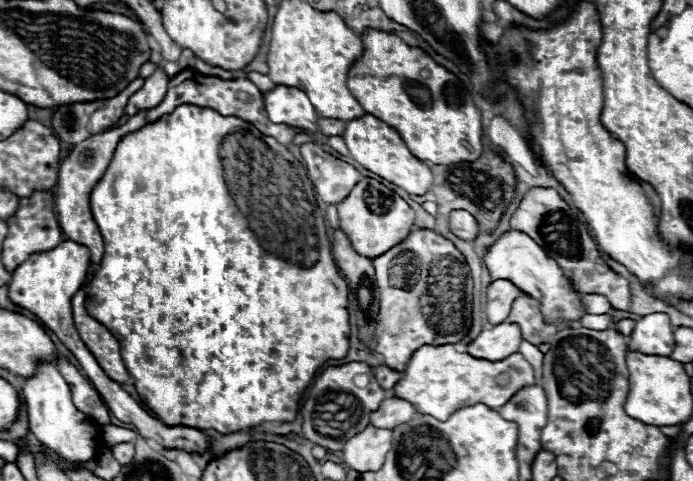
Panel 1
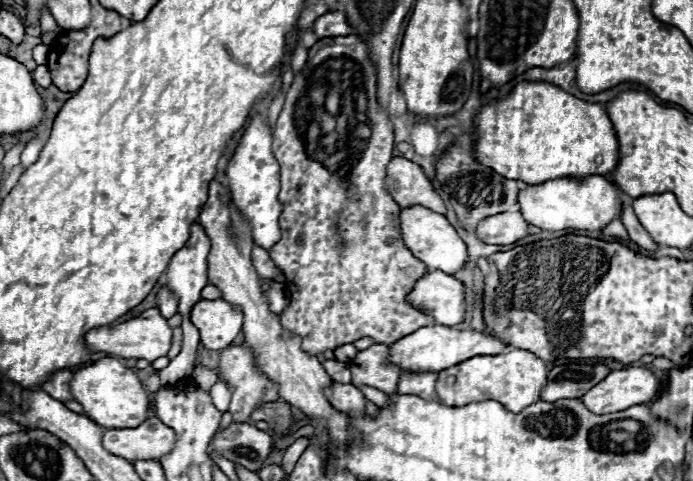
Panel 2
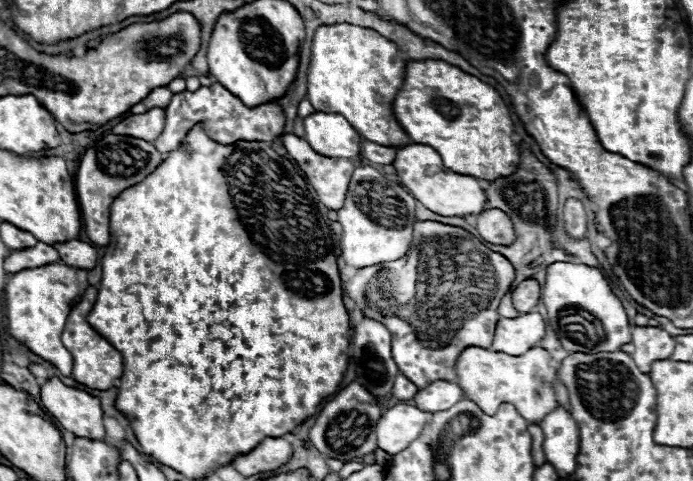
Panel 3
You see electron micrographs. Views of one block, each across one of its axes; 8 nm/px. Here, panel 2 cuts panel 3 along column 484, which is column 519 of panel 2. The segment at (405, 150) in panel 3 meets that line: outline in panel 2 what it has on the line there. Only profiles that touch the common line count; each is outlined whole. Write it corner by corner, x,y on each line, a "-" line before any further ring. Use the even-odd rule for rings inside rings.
588,176
582,182
570,178
550,180
538,186
528,186
518,194
520,212
528,224
538,226
542,230
602,230
614,220
620,220
622,206
626,196
620,188
604,176

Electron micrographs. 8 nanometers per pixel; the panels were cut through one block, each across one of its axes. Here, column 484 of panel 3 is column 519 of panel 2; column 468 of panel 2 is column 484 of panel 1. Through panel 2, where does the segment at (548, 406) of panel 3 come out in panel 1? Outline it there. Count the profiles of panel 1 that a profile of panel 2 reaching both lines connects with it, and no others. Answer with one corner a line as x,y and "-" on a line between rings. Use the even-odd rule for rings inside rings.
444,344
418,348
412,354
406,372
402,374
402,380
394,386
392,394
412,402
420,414
430,414
438,420
446,420
454,410
476,402
488,404
490,408
500,408
520,388
532,386
534,382
536,380
532,366
518,352
504,360
490,362
474,358
466,352
458,352
454,344

